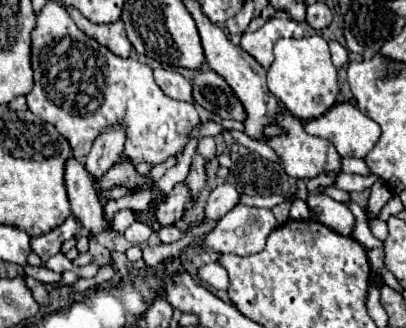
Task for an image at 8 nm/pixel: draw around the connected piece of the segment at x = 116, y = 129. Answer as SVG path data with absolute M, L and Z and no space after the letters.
M118 123L102 129L86 159L86 171L90 173L92 179L104 175L104 171L108 171L108 167L112 167L120 159L124 151L124 143L126 143L124 125Z

